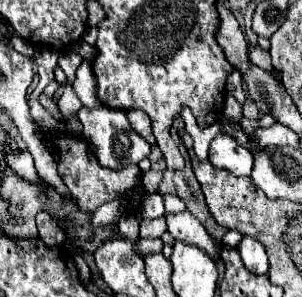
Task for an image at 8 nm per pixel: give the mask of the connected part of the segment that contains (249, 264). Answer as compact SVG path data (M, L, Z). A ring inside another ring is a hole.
M245 236L239 246L235 246L245 268L249 272L255 272L255 274L267 274L269 270L269 264L267 264L267 254L265 254L265 248L259 240L251 238L251 236Z

